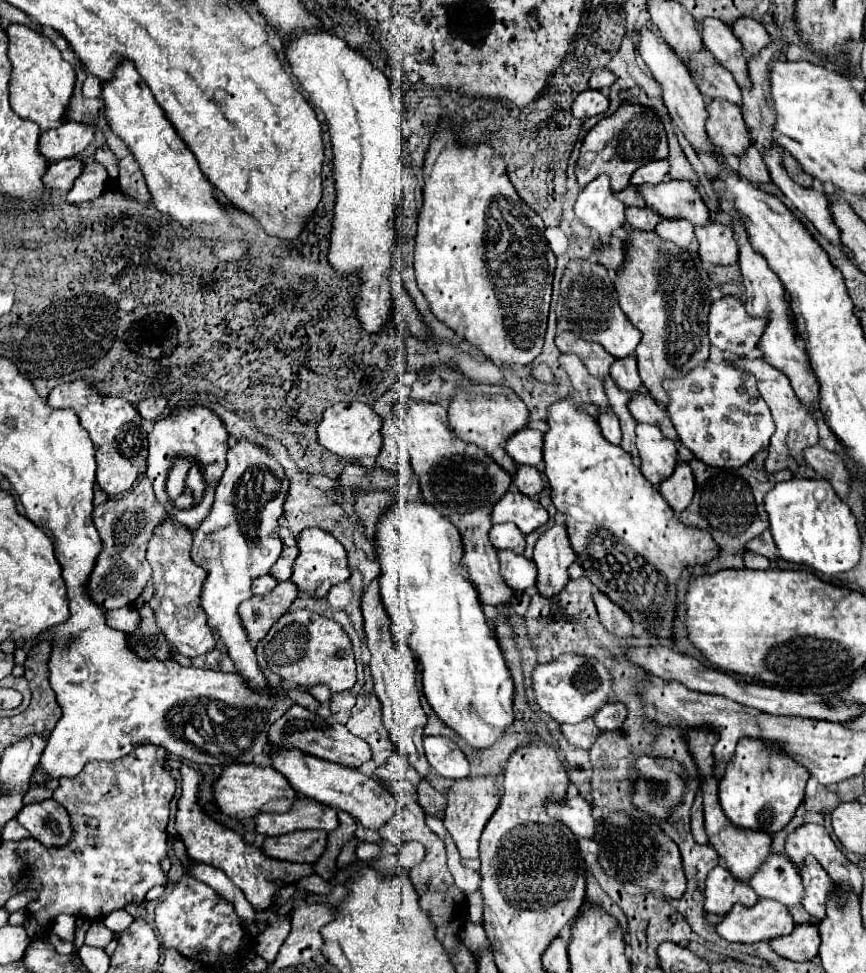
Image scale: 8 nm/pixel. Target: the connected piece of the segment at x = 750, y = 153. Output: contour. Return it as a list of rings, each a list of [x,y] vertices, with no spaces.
[[[748,145],[746,151],[742,155],[738,155],[738,161],[740,161],[740,167],[738,167],[738,173],[748,179],[748,181],[756,181],[756,183],[766,183],[770,181],[770,175],[768,175],[768,169],[762,161],[762,153],[758,153],[758,147],[756,145]]]

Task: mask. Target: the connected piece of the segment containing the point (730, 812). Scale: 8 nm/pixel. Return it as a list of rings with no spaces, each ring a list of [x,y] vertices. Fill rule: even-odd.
[[[742,739],[736,747],[734,761],[726,765],[726,773],[718,787],[718,797],[724,815],[738,829],[748,831],[766,831],[774,835],[782,831],[796,809],[804,801],[804,787],[808,781],[808,771],[796,761],[774,753],[772,747],[762,745],[754,739]]]

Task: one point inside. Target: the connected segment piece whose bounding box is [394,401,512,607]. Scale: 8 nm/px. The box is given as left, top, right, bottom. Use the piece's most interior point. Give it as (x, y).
(459, 480)

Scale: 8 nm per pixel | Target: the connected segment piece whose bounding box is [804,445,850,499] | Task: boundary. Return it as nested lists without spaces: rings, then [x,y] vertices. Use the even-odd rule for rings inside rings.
[[[814,445],[814,447],[804,449],[804,461],[810,469],[816,471],[818,477],[826,479],[834,487],[834,491],[840,499],[846,499],[848,489],[850,489],[848,487],[848,477],[850,475],[846,471],[844,461],[836,453]]]

